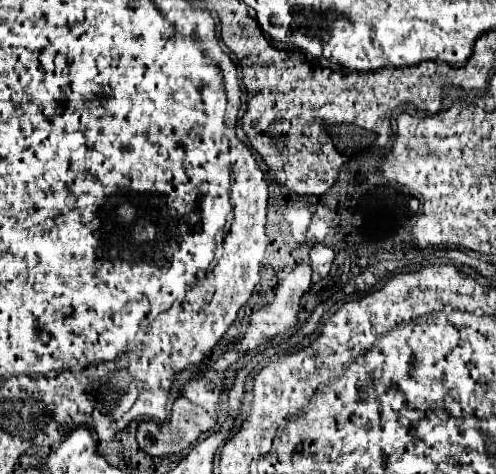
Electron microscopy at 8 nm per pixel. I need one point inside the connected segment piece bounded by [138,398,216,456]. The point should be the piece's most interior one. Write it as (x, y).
(188, 423)

